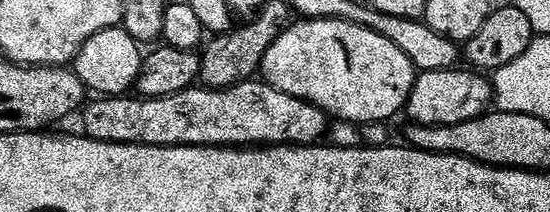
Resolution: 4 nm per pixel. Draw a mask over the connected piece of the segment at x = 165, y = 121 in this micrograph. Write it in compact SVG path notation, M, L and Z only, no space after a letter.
M249 81L247 83L239 83L233 87L227 87L221 91L209 91L203 85L189 87L182 93L174 93L170 97L158 97L157 99L146 99L143 97L96 97L83 108L84 115L84 131L83 134L90 139L98 141L106 141L107 143L141 143L147 147L258 147L261 145L291 145L294 147L311 147L319 144L320 139L328 131L329 116L320 108L315 107L313 103L307 103L305 99L298 97L290 97L290 93L282 93L278 89L274 89L268 83L263 81Z

